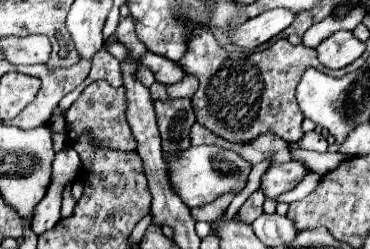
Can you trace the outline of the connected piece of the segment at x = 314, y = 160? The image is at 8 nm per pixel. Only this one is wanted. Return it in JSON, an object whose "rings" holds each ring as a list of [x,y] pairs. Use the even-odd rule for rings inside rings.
{"rings":[[[300,148],[291,151],[291,154],[292,160],[297,159],[303,161],[311,170],[313,170],[313,172],[318,172],[321,174],[332,171],[340,163],[351,158],[351,156],[343,155],[337,152],[318,153],[316,151]]]}

